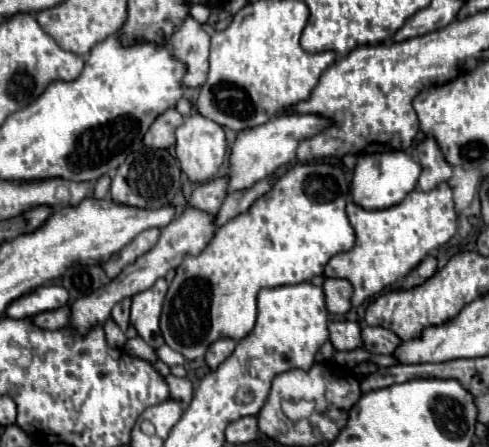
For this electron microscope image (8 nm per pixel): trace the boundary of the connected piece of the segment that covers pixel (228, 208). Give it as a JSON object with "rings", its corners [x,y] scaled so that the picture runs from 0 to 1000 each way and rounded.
{"rings":[[[546,398],[546,403],[526,407],[526,412],[521,412],[517,421],[509,421],[509,425],[489,425],[489,430],[468,434],[468,438],[456,447],[448,474],[440,479],[440,501],[444,501],[444,506],[456,506],[460,497],[468,497],[472,488],[481,488],[485,479],[497,479],[530,438],[538,438],[538,434],[554,421],[554,412],[558,412],[558,398]]]}

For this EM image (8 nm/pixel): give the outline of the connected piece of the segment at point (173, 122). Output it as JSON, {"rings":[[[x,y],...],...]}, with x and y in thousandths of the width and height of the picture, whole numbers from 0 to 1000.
{"rings":[[[358,242],[337,246],[305,282],[301,300],[292,304],[292,322],[305,327],[305,331],[346,331],[346,327],[354,327],[358,322],[354,295],[370,282],[370,273],[374,273],[374,260]]]}

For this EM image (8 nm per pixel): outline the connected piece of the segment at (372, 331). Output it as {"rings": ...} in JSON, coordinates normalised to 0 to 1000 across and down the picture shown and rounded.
{"rings":[[[742,729],[738,756],[742,756],[746,783],[767,787],[767,792],[800,792],[820,765],[812,747],[804,747],[791,734],[775,734],[775,729]]]}

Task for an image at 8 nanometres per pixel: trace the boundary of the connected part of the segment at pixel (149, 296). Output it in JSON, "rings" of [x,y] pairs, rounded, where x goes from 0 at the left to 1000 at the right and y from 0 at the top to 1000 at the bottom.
{"rings":[[[329,622],[313,635],[313,644],[272,662],[272,680],[268,680],[268,729],[317,783],[329,770],[337,770],[325,738],[325,707],[329,707],[329,680],[337,653],[342,653],[342,631]]]}

